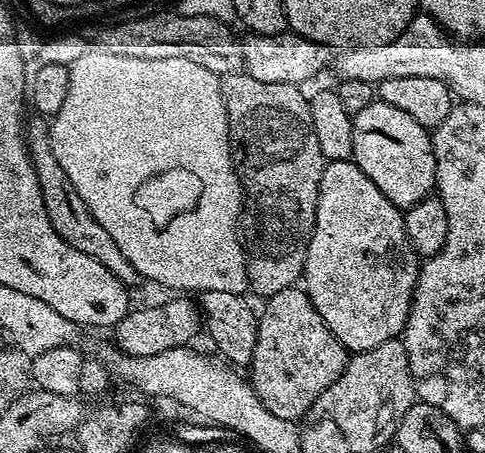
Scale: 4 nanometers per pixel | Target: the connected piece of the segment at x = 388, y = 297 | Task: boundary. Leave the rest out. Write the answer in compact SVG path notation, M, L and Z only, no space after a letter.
M329 160L318 187L318 211L302 278L302 288L314 303L318 315L322 315L326 327L330 327L332 334L352 353L361 353L378 347L378 343L397 340L408 322L418 274L420 265L406 235L401 206L390 203L390 199L378 191L374 179L358 168L355 161Z

